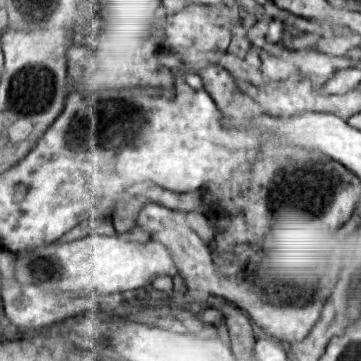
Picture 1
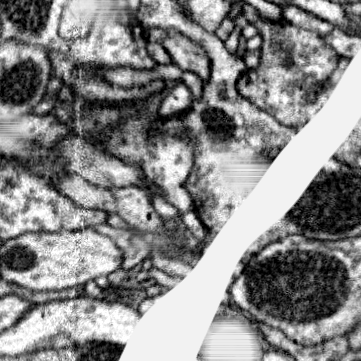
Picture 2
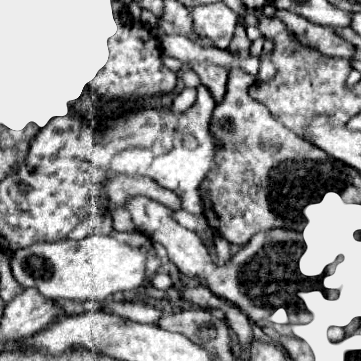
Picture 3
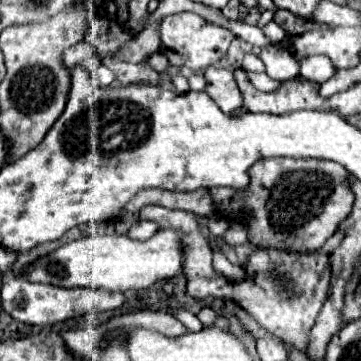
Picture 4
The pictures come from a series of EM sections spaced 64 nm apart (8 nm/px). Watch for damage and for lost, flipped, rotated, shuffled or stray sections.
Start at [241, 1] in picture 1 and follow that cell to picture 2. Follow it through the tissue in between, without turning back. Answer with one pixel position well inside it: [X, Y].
[282, 90]

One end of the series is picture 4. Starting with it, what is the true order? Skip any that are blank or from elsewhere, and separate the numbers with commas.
4, 1, 3, 2

